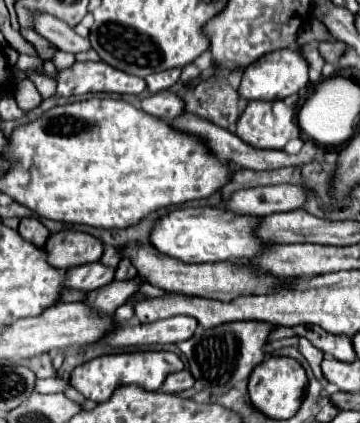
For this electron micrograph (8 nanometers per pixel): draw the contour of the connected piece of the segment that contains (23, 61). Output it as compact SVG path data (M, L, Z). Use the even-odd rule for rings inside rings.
M20 54L16 63L18 70L22 72L34 71L37 67L43 66L42 60L37 60L37 57L29 56L27 54Z

